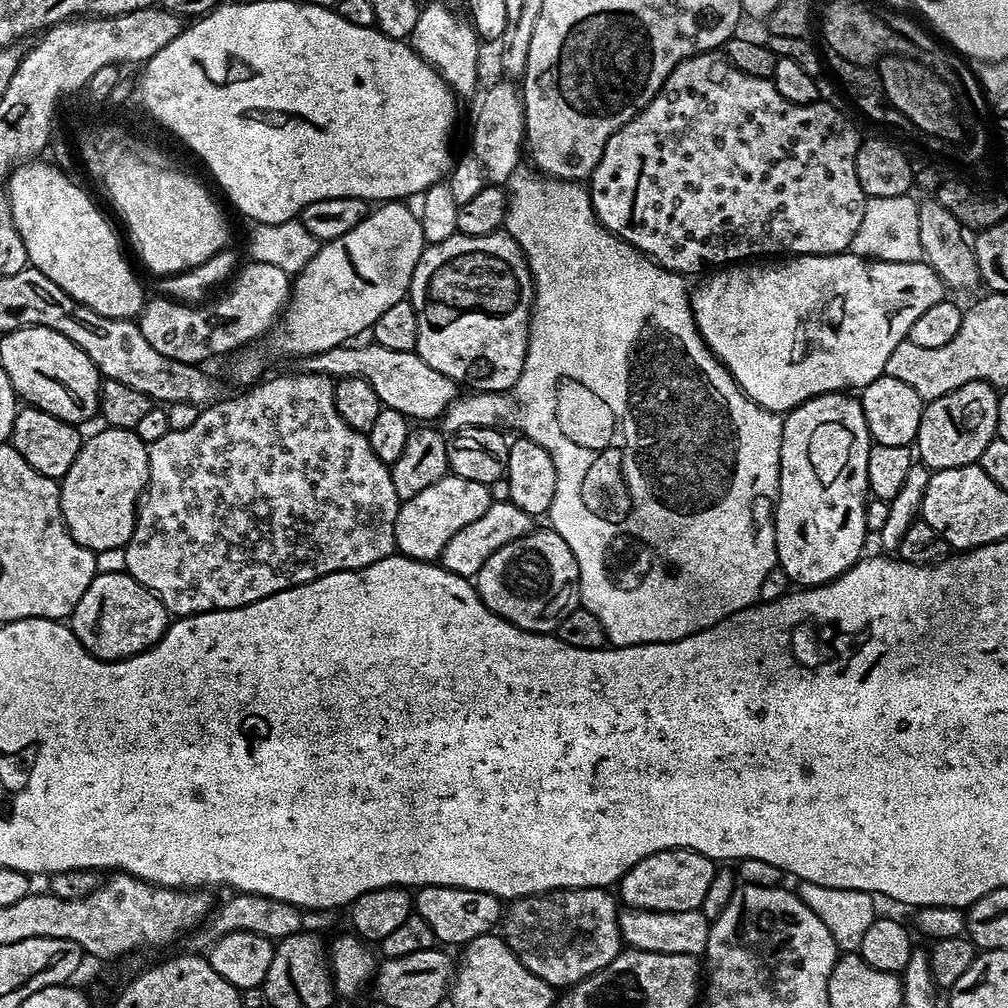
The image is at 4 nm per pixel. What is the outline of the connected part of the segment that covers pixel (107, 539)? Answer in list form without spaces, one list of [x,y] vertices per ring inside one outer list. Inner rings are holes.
[[[101,427],[101,432],[96,432],[92,437],[85,439],[78,450],[78,458],[74,458],[74,466],[66,470],[58,483],[60,485],[60,509],[64,524],[68,532],[82,546],[91,552],[98,553],[104,550],[123,548],[130,542],[136,529],[136,505],[144,494],[148,484],[148,445],[138,438],[135,430],[130,428]]]

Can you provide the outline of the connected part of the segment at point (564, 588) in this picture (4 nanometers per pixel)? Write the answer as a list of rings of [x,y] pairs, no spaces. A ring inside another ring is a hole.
[[[543,527],[506,542],[502,550],[494,550],[474,577],[474,587],[494,615],[527,632],[552,634],[562,618],[580,604],[580,579],[570,546],[551,527]]]

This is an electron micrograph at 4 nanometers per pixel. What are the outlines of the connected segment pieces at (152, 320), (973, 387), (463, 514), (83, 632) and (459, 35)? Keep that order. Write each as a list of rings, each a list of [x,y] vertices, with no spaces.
[[[248,260],[239,265],[230,283],[220,293],[217,300],[209,299],[195,306],[169,298],[149,299],[138,317],[142,338],[146,338],[158,354],[197,366],[203,365],[203,360],[211,356],[224,356],[227,352],[243,349],[251,345],[248,344],[251,340],[267,337],[275,329],[288,303],[290,276],[278,270],[278,266]]]
[[[981,380],[929,401],[919,422],[914,448],[919,461],[931,471],[975,464],[989,442],[996,438],[999,391]]]
[[[451,474],[444,476],[434,482],[434,486],[426,486],[422,494],[414,494],[414,498],[401,503],[394,526],[396,552],[414,560],[439,561],[446,542],[450,542],[450,538],[454,538],[462,526],[478,522],[478,518],[486,514],[493,502],[489,485],[470,482],[470,478],[458,478]]]
[[[127,571],[97,574],[90,586],[86,586],[86,594],[78,598],[78,606],[74,606],[70,617],[70,627],[78,642],[82,642],[84,649],[91,656],[97,656],[99,660],[125,660],[139,652],[145,652],[147,648],[154,647],[160,641],[169,623],[170,613],[166,606],[162,606],[158,597],[134,577],[129,576]]]
[[[429,2],[422,10],[422,14],[418,14],[418,22],[414,25],[410,43],[412,49],[429,66],[439,70],[441,78],[449,84],[457,97],[464,98],[468,95],[471,97],[477,91],[476,79],[480,76],[482,41],[476,35],[471,23],[461,13],[460,16],[454,9],[447,8],[444,4]]]

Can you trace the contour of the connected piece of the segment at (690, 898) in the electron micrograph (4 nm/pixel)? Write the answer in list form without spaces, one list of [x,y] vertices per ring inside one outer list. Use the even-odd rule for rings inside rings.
[[[662,850],[658,854],[650,854],[650,858],[642,858],[642,862],[620,879],[618,896],[623,903],[625,900],[628,908],[639,908],[641,912],[703,909],[706,890],[710,890],[710,882],[714,882],[717,871],[713,860],[694,850]]]

